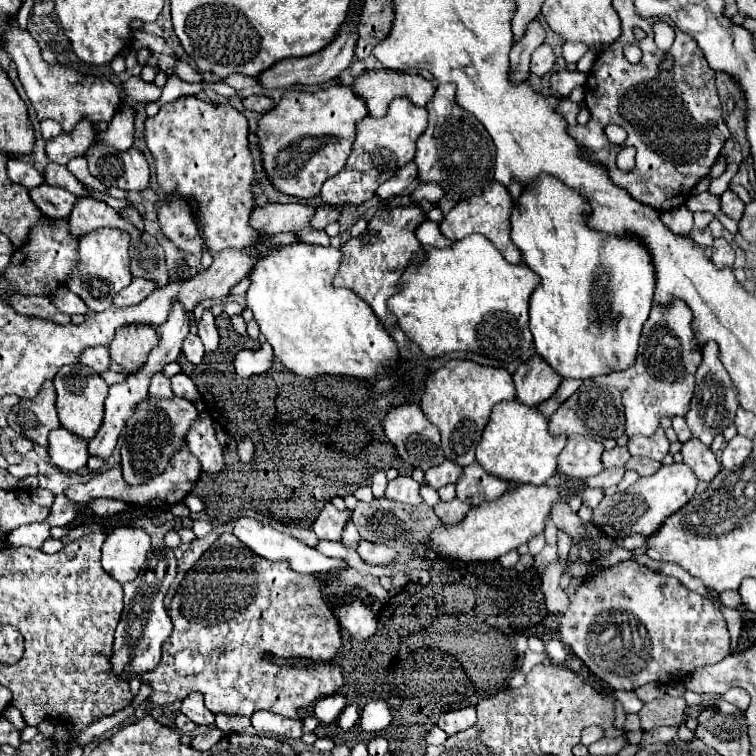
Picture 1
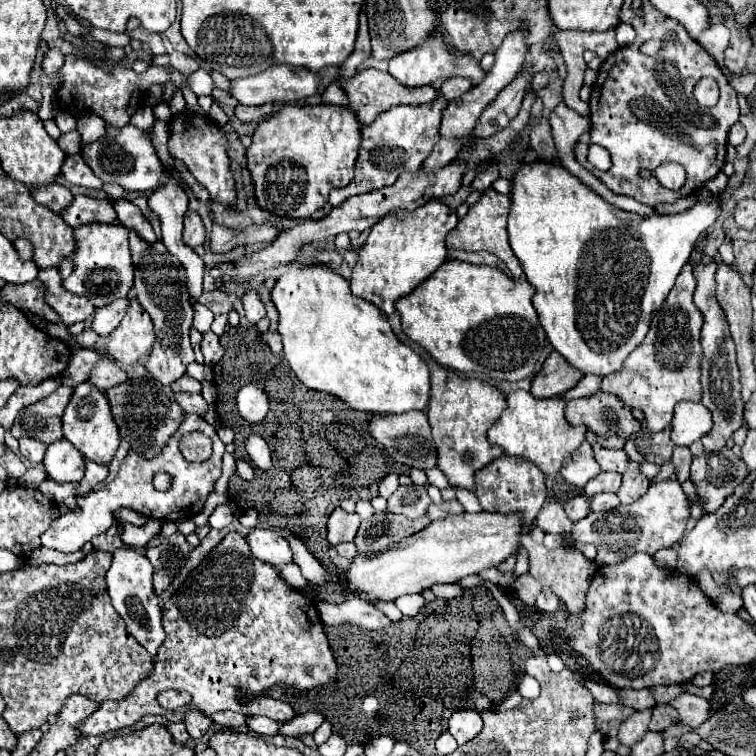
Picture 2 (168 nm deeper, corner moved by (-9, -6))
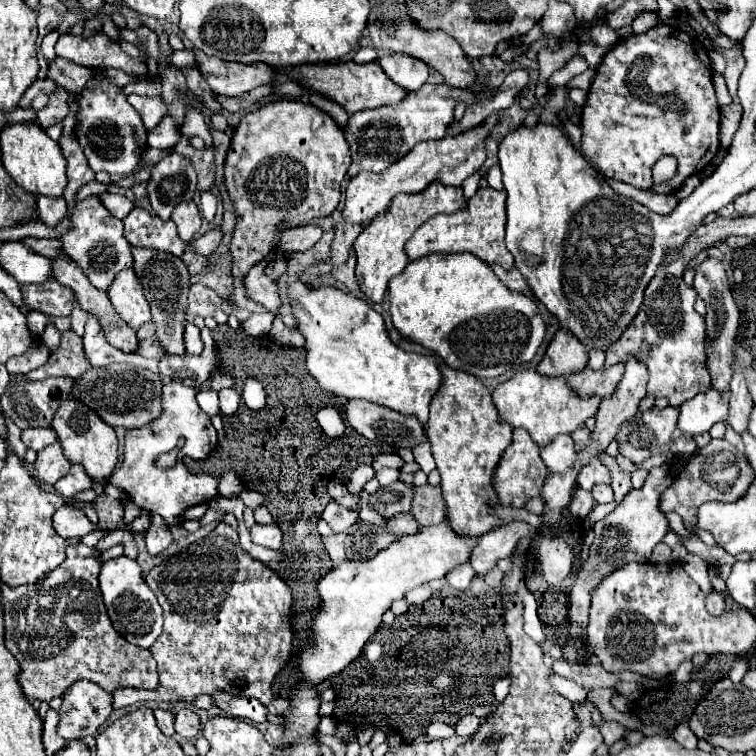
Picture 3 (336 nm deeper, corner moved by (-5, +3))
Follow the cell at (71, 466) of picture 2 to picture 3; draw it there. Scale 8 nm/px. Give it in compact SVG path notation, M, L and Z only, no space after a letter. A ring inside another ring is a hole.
M55 441L55 445L49 445L37 453L37 461L33 467L35 467L37 479L41 479L47 485L53 485L55 481L59 481L61 477L67 475L71 461L67 461L67 457L63 457L63 449L61 449L59 441Z

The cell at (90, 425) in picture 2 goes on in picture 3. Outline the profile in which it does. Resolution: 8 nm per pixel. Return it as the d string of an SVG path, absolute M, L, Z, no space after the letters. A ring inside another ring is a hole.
M69 397L67 401L63 401L59 411L55 413L53 429L57 431L65 457L71 463L81 463L93 481L101 481L113 473L115 463L117 463L115 429L111 425L99 421L99 417L93 409L87 409L87 405L83 405L81 401L71 401L71 397Z

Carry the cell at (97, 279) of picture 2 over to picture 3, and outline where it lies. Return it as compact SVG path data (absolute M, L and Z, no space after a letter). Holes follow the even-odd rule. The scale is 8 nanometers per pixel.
M95 195L77 203L77 207L73 209L71 221L73 221L71 229L61 237L65 253L77 259L77 263L83 267L83 273L97 289L107 291L113 279L117 277L117 273L133 265L131 245L123 235L123 221L113 217Z

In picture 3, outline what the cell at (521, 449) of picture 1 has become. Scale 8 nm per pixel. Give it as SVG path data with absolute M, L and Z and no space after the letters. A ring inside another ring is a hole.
M521 371L509 381L497 385L493 391L493 403L501 423L511 425L511 429L527 431L539 447L549 445L559 433L573 433L599 409L599 397L579 399L563 377L541 377L535 371Z

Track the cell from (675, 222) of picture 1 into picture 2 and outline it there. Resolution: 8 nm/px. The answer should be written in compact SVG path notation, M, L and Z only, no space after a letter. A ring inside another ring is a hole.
M699 264L695 266L697 290L695 290L695 304L705 316L701 328L701 346L703 346L703 362L701 362L701 386L703 386L703 404L713 412L713 430L701 440L707 452L717 452L725 446L727 438L743 426L743 402L739 398L739 368L735 362L735 344L729 334L729 322L725 318L723 308L715 298L715 272L717 264Z

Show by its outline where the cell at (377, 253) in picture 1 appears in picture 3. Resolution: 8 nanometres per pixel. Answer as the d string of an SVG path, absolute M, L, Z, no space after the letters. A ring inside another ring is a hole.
M431 183L421 193L397 195L391 201L391 209L385 215L375 217L353 243L353 251L357 255L355 275L357 275L359 289L367 295L367 299L371 299L373 303L381 303L385 299L389 279L399 275L405 269L405 265L409 263L409 257L405 253L405 243L427 219L431 219L439 213L455 213L455 211L461 211L463 207L465 207L463 189L461 187L445 187L441 183Z

